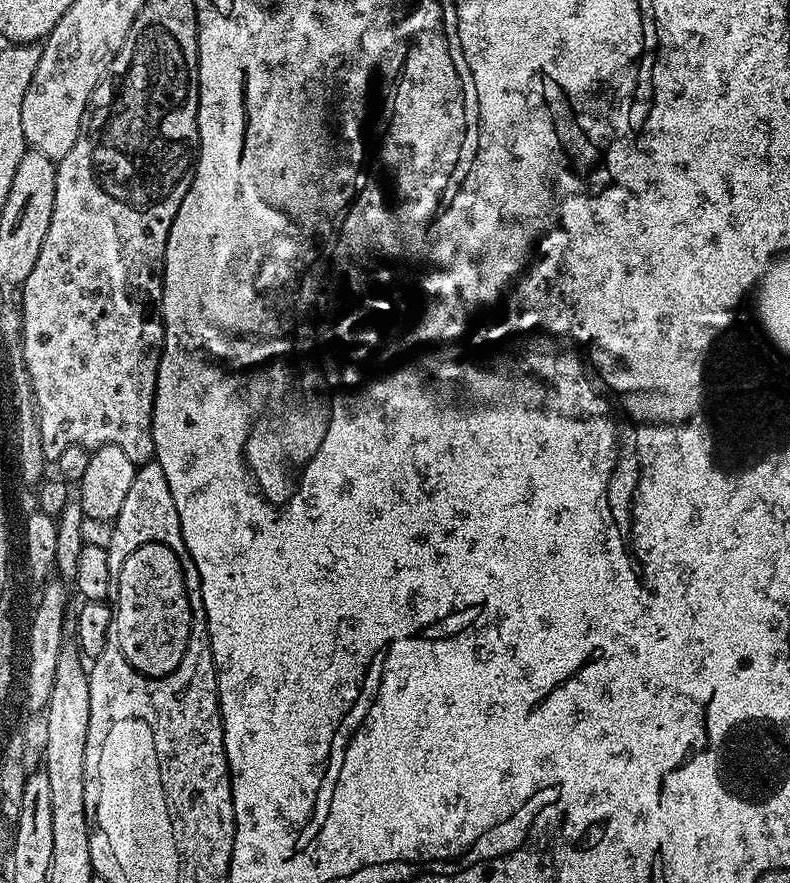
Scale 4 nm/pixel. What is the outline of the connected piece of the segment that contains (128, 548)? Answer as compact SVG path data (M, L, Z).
M149 462L137 467L134 483L130 485L130 491L122 501L122 510L118 510L111 528L112 537L106 540L106 547L110 558L110 574L114 578L122 570L123 560L144 543L156 541L164 543L176 553L184 552L184 539L178 522L178 510L170 494L170 482L166 482L166 474L162 474L160 464Z

